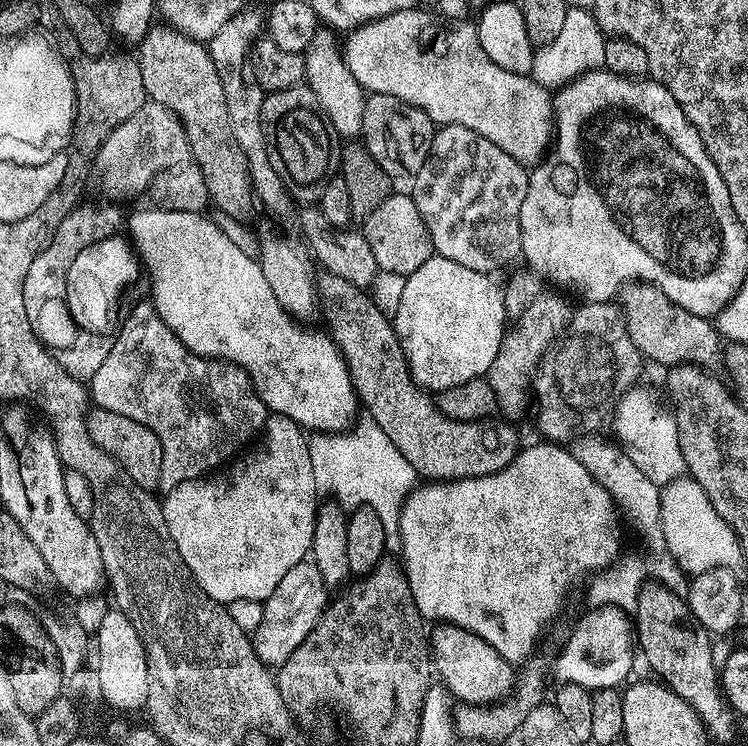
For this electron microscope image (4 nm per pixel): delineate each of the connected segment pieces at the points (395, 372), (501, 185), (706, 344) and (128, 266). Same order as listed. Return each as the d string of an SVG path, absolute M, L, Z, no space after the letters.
M321 271L314 280L319 307L324 312L326 331L336 344L336 349L343 356L348 373L352 379L352 388L356 391L359 403L367 415L378 426L382 426L386 438L402 450L402 458L414 466L417 477L427 478L432 482L441 480L465 480L475 476L489 476L502 470L520 451L522 441L511 423L500 418L475 420L474 422L458 422L446 418L442 410L438 410L435 399L420 385L412 381L412 375L406 362L406 354L402 354L402 346L398 342L393 321L378 308L371 295L365 289L346 282L346 278L338 278L338 274Z
M446 124L436 129L432 138L430 154L422 162L422 170L411 181L410 195L418 206L418 214L428 227L435 255L450 258L458 266L478 270L485 274L496 274L499 268L512 264L522 256L522 202L526 198L529 169L514 162L506 150L494 146L490 138L466 130L466 126Z
M655 283L625 285L618 296L621 311L624 313L626 330L645 361L671 366L674 364L711 365L711 360L721 355L722 337L707 316L690 314L666 298L666 294Z
M115 236L110 239L102 239L82 250L81 254L74 258L66 282L67 308L70 310L71 317L74 318L76 324L84 330L90 330L91 333L113 335L117 331L120 322L118 308L122 294L130 284L135 282L138 274L140 275L139 259L125 237Z

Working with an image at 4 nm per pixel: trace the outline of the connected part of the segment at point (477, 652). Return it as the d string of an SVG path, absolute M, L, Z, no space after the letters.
M449 623L447 626L433 628L436 629L430 632L430 653L434 672L438 677L439 683L447 688L453 697L457 696L457 701L465 704L491 706L505 699L511 693L514 687L513 665L509 664L506 658L502 658L502 654L498 654L498 650L494 650L494 646L490 646L490 642L484 642L482 638L478 638L478 634L474 634L465 628L460 628L457 624Z

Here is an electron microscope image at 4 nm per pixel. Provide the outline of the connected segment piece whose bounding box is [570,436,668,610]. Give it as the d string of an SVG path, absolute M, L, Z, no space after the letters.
M584 436L576 445L571 445L570 451L586 470L603 488L608 491L613 504L616 505L619 515L632 523L634 531L640 535L644 548L648 552L640 552L629 560L617 558L606 568L591 577L592 585L588 588L588 604L594 608L601 608L607 604L613 604L616 608L631 609L636 603L641 588L644 587L648 576L656 568L656 560L665 559L668 556L666 546L666 534L662 534L662 502L660 501L661 485L650 482L619 444L611 439L603 440L600 436Z

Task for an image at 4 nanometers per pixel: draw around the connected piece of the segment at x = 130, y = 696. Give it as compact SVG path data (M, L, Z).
M110 610L102 618L102 626L94 634L94 668L101 683L103 703L120 712L136 712L148 703L148 663L142 638L134 630L130 618L118 610Z

